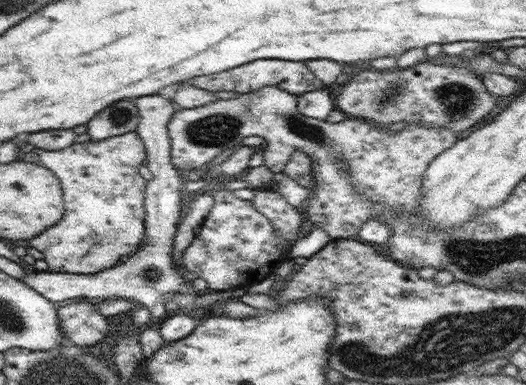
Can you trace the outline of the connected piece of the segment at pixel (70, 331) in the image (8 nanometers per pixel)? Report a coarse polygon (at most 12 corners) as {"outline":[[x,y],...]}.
{"outline":[[85,297],[59,307],[64,340],[101,344],[113,322]]}

